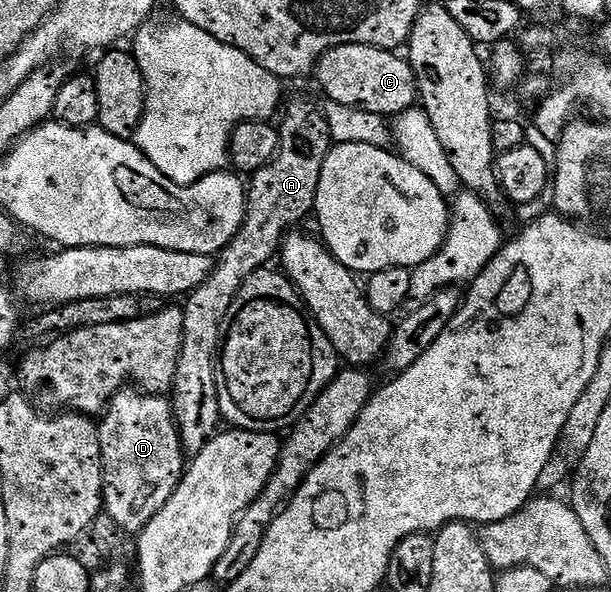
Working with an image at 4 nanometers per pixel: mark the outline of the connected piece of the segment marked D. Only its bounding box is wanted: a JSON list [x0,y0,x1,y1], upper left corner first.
[98,388,186,536]

